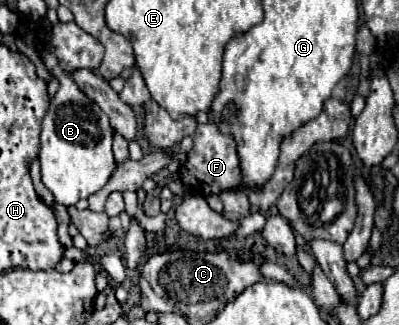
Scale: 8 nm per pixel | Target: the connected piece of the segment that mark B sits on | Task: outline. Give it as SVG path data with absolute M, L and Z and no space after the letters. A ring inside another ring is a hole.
M49 19L37 21L41 35L45 37L45 67L49 73L55 75L59 81L59 91L51 99L49 111L43 117L43 129L41 129L41 181L43 185L53 193L55 203L61 203L65 207L75 205L79 199L87 199L89 195L97 193L105 187L109 181L115 159L111 151L111 123L109 117L69 79L69 75L61 69L57 57L49 51L49 39L51 39L51 23Z

